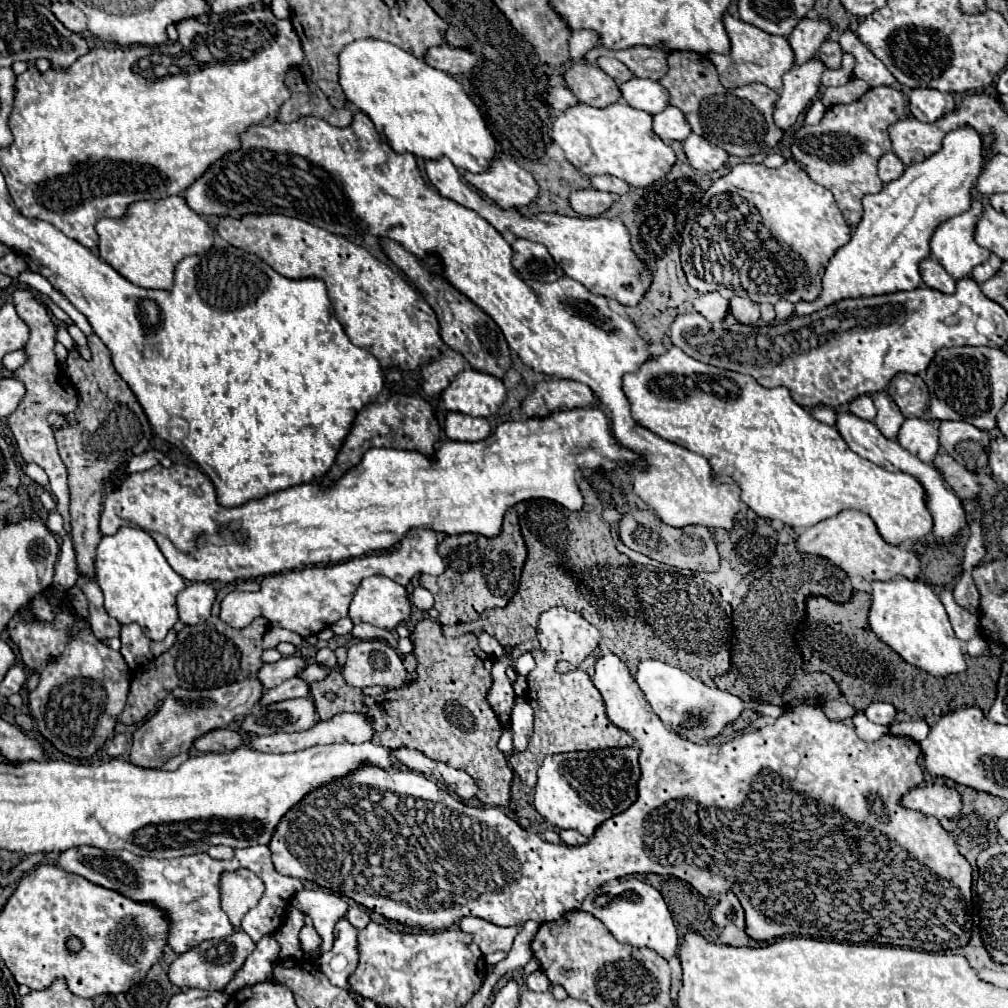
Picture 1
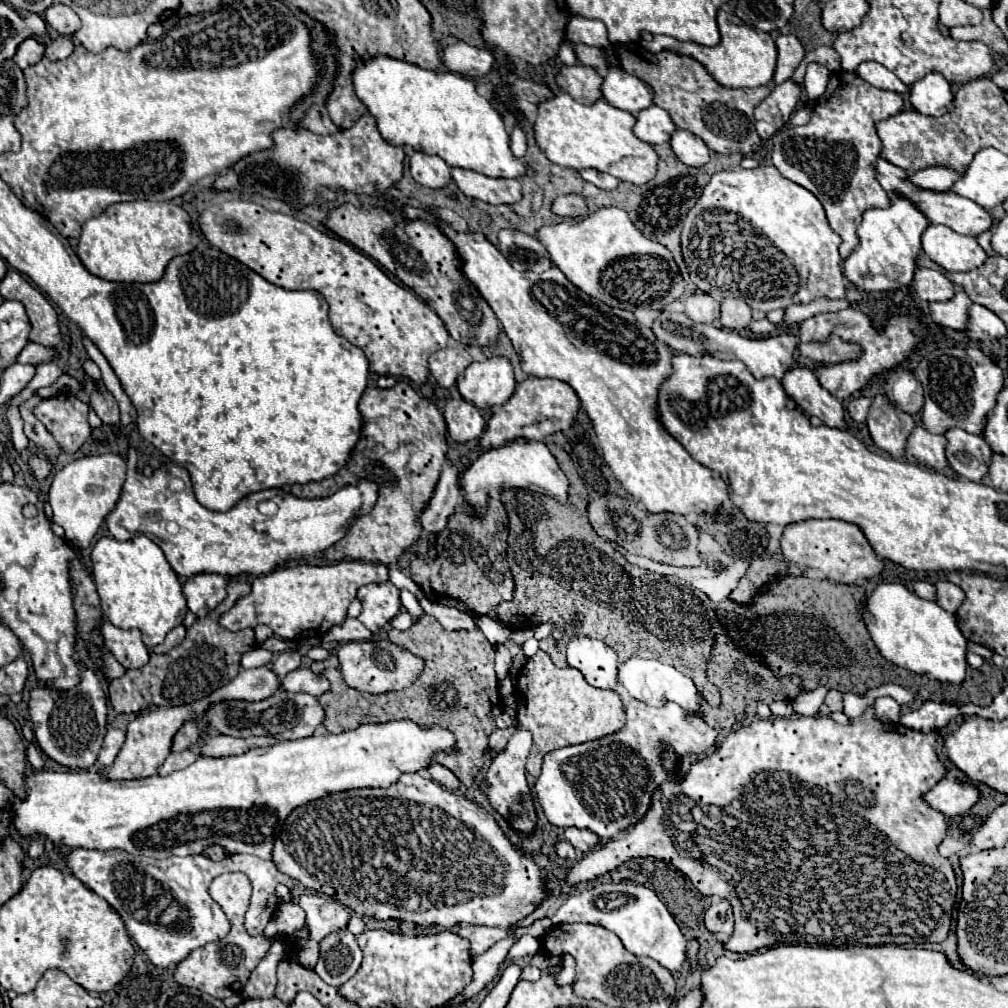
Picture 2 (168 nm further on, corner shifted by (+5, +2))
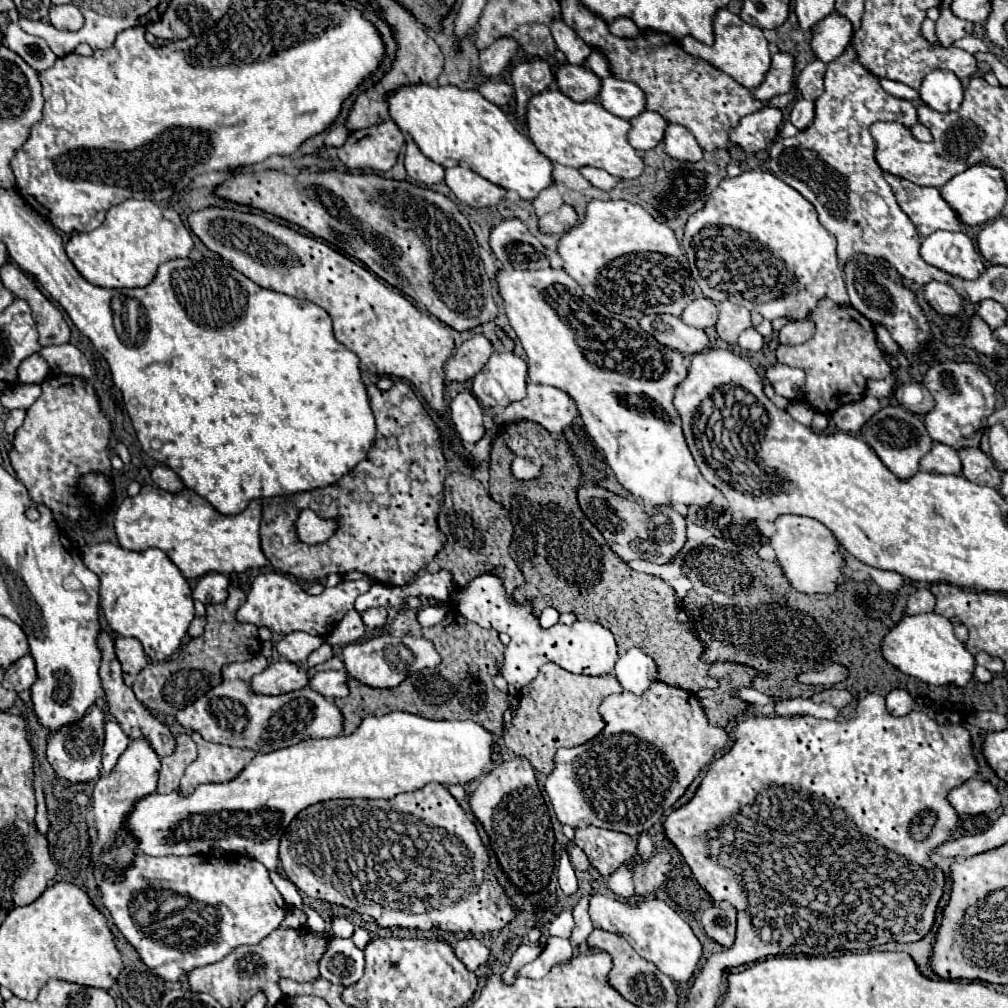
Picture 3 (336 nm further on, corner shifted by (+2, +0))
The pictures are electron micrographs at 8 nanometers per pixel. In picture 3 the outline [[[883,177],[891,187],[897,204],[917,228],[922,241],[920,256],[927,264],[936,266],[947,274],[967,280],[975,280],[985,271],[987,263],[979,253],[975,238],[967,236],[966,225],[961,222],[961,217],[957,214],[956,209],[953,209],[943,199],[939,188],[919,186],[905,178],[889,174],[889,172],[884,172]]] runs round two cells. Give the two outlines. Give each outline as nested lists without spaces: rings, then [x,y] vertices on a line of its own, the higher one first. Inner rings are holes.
[[[884,172],[883,177],[921,238],[939,230],[967,230],[956,209],[943,199],[939,188],[919,186],[889,172]]]
[[[939,230],[932,232],[929,236],[921,238],[920,256],[932,266],[936,266],[939,270],[944,270],[947,274],[966,278],[967,280],[975,280],[986,269],[986,261],[981,253],[979,253],[975,238],[967,236],[967,230],[964,231],[945,231]]]

